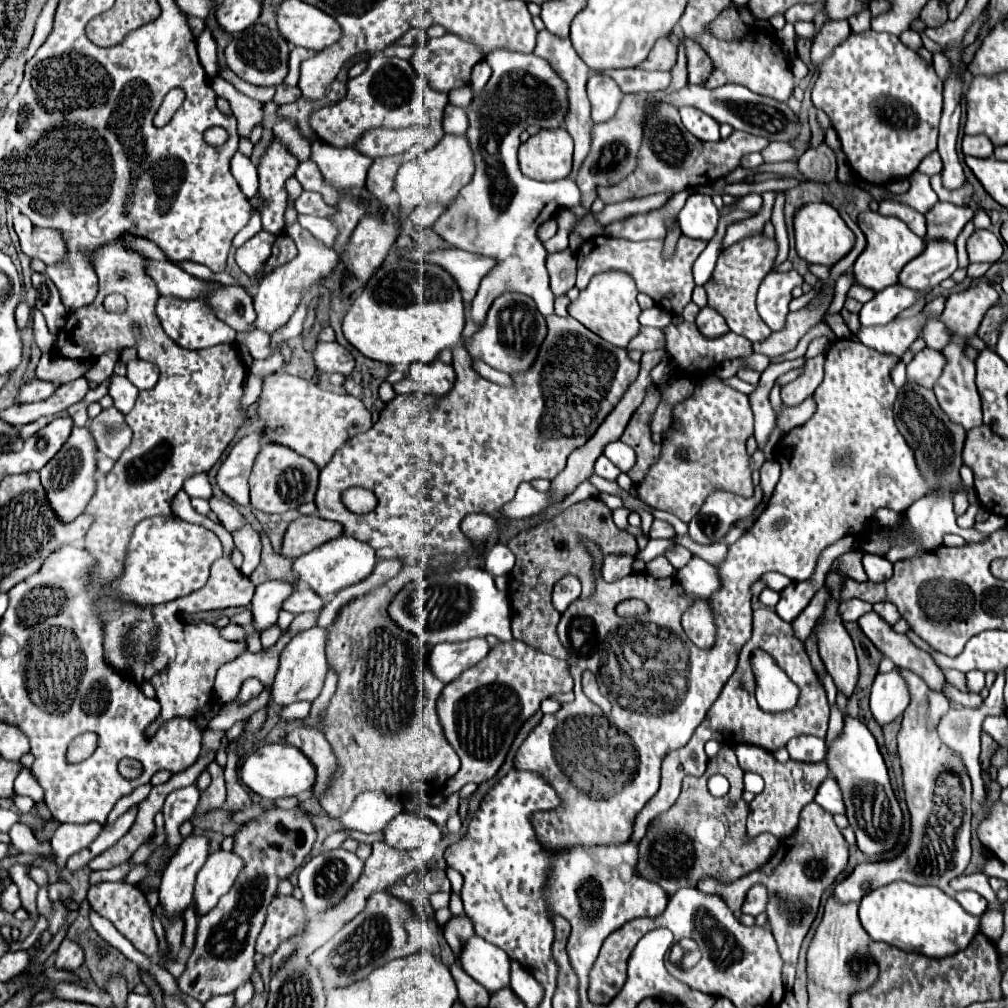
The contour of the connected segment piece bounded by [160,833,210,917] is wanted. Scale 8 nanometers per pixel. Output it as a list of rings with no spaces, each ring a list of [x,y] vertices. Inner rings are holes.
[[[192,833],[186,837],[170,859],[160,883],[160,903],[168,917],[184,911],[194,893],[194,877],[208,857],[210,839],[206,835]]]

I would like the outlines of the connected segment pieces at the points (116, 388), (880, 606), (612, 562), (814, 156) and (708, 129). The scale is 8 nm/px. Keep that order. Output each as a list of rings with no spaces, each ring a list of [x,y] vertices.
[[[110,375],[108,381],[110,381],[108,395],[114,399],[114,407],[126,415],[136,403],[138,389],[126,377],[120,377],[120,375]]]
[[[874,603],[874,611],[884,619],[884,621],[888,621],[890,625],[896,625],[896,621],[900,621],[900,613],[898,613],[898,609],[896,609],[896,605],[892,605],[892,603]]]
[[[608,555],[602,563],[602,579],[606,583],[612,583],[620,577],[626,577],[632,573],[632,557],[628,555]]]
[[[820,143],[818,147],[810,147],[800,155],[798,167],[806,179],[830,183],[836,179],[836,153],[826,143]]]
[[[682,107],[680,115],[682,115],[684,127],[700,141],[718,141],[720,139],[718,123],[710,115],[702,113],[700,109],[692,109],[692,107]]]

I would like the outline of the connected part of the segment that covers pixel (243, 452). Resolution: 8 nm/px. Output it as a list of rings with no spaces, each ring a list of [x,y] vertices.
[[[260,429],[242,437],[230,449],[226,461],[218,469],[218,475],[216,475],[218,487],[238,505],[248,503],[248,477],[250,477],[254,459],[260,451],[260,443],[262,443]]]

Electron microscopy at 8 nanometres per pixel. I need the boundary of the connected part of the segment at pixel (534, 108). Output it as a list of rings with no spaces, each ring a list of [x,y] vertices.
[[[494,49],[488,53],[486,61],[492,67],[492,77],[476,99],[472,99],[468,109],[468,137],[474,151],[476,173],[432,227],[454,247],[498,261],[498,267],[482,279],[470,305],[470,317],[478,327],[486,321],[492,301],[504,291],[526,293],[536,301],[542,315],[554,313],[554,295],[548,287],[548,271],[544,265],[548,253],[536,237],[536,229],[556,215],[560,207],[582,205],[582,195],[574,181],[560,179],[542,183],[526,179],[516,159],[521,145],[520,134],[528,125],[538,125],[540,129],[558,129],[564,125],[568,113],[566,81],[554,73],[550,63],[536,55]]]

